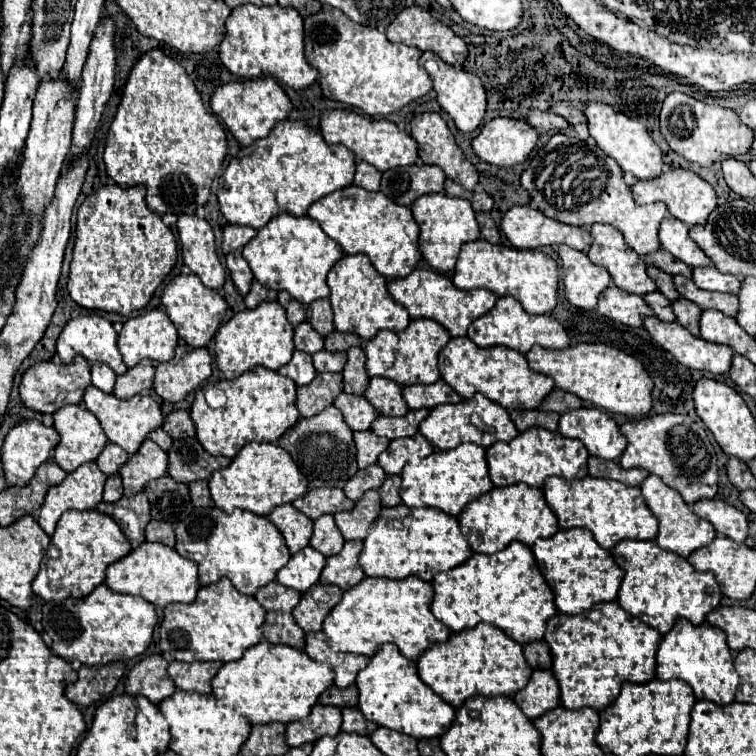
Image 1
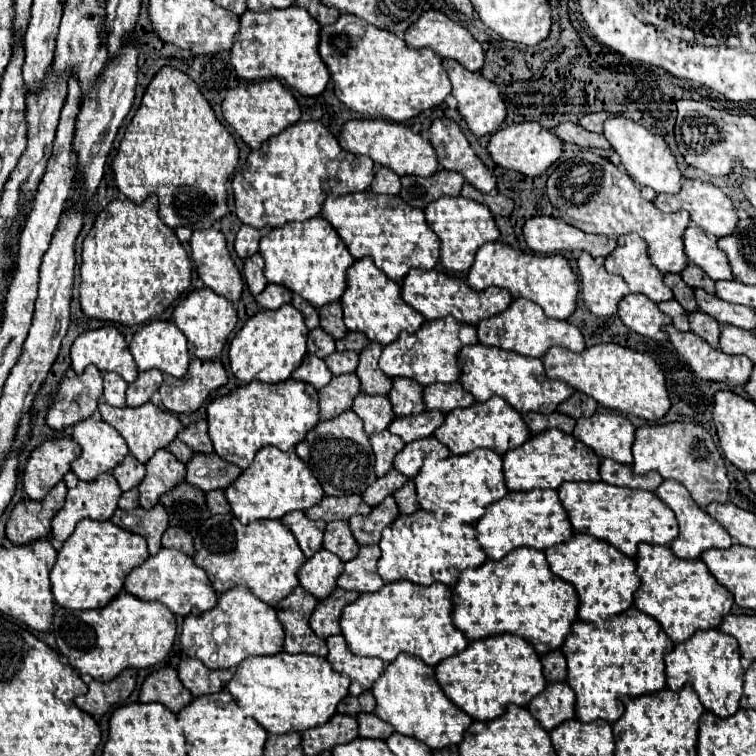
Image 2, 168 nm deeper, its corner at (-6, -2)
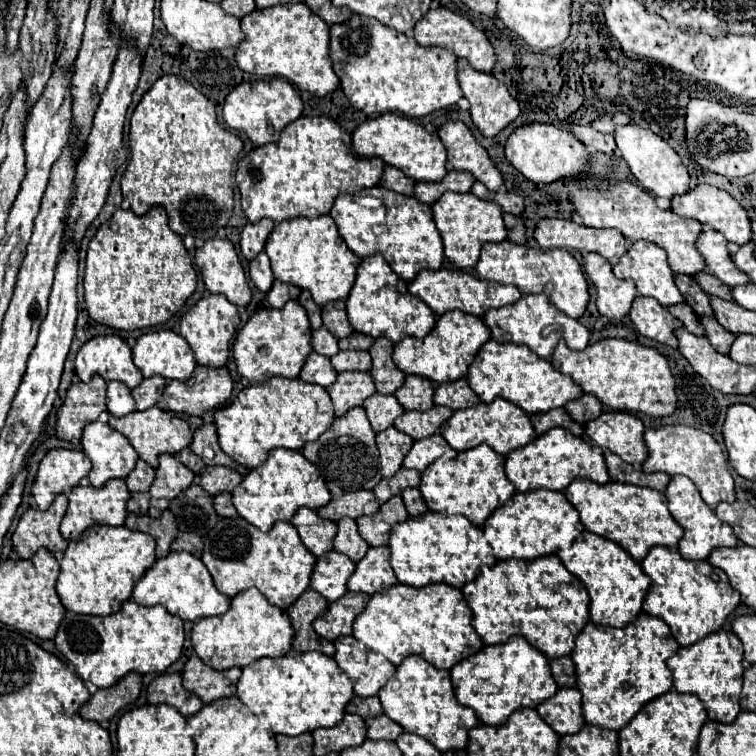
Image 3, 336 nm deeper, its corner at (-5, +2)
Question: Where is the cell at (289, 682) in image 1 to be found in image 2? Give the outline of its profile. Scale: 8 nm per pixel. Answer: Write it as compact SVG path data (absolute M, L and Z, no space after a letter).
M286 651L270 657L246 659L226 685L234 701L268 733L276 735L324 725L336 713L336 705L348 695L348 687L350 679L334 671L324 657L306 653L290 655Z

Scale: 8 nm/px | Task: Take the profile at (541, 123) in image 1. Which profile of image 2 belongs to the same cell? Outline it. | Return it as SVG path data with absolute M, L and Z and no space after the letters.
M562 123L554 129L556 135L560 135L562 141L566 143L574 143L582 149L586 147L598 147L598 149L610 149L610 143L604 139L604 135L598 133L590 133L584 127L576 125L576 123Z

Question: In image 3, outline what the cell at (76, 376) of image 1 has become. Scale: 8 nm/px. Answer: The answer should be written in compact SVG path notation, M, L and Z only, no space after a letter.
M93 375L89 383L73 383L67 391L67 397L57 413L55 431L59 439L71 441L73 437L81 437L83 425L89 421L97 421L105 407L105 389L107 383L101 375Z

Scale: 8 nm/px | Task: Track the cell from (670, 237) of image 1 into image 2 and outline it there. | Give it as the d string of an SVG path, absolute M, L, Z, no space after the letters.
M690 225L684 233L684 247L686 247L688 259L694 265L702 267L710 279L730 281L730 279L734 279L734 275L730 271L728 257L718 249L716 241L718 239L714 235L700 231L700 227L696 227L696 225Z

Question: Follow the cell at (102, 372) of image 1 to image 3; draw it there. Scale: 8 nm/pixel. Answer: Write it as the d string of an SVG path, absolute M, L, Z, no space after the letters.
M109 381L107 385L107 411L113 415L127 415L135 409L131 391L121 381Z

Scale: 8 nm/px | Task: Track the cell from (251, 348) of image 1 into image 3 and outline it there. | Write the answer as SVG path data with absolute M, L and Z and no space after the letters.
M287 301L281 309L261 309L251 315L233 343L233 359L237 373L249 383L261 383L273 375L299 377L299 371L313 351L311 327L305 309L297 301Z

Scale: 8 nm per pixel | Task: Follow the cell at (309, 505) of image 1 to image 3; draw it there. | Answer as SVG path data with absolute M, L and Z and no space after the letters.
M355 491L351 495L341 495L331 499L325 507L317 509L317 515L329 521L339 521L341 517L357 519L361 515L375 515L379 503L371 491Z

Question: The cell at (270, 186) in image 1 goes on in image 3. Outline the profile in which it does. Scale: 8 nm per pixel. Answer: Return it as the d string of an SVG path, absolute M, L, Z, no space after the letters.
M299 117L289 123L277 143L251 149L235 171L245 217L255 223L263 217L281 223L293 217L327 215L339 193L355 193L379 183L383 161L361 157L351 147L351 137L329 117Z

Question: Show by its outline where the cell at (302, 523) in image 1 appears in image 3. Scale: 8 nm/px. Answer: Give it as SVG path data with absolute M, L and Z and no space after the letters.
M299 509L291 523L295 525L303 545L315 555L323 555L327 549L333 549L333 537L335 537L335 521L327 521L327 519L319 519L319 515L315 515L313 509Z

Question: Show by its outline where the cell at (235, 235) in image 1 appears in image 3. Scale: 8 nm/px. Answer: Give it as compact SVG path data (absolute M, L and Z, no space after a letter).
M261 219L259 223L247 223L241 231L241 253L245 259L255 259L263 251L269 231L275 227L271 219Z

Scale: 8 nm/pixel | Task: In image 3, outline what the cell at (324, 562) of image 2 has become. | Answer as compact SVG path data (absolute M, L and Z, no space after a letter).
M327 551L325 555L317 557L311 583L309 587L317 593L321 593L329 603L339 599L347 591L347 579L353 573L355 563L337 551Z

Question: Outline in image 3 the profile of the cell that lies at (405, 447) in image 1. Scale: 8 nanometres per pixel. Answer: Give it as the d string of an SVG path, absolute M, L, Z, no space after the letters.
M435 433L427 439L419 439L419 441L413 443L411 451L407 453L407 457L403 461L403 467L415 469L415 471L421 473L435 459L453 459L453 457L457 457L457 453L463 452L449 447L449 443L439 433Z

